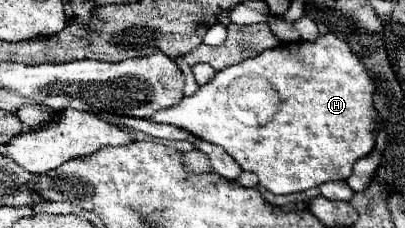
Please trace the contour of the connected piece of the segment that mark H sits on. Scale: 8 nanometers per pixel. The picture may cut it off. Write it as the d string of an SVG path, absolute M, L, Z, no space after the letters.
M325 33L317 41L281 43L253 59L231 65L219 71L211 83L199 87L193 97L185 97L179 105L163 109L149 119L185 127L195 137L221 145L243 171L255 173L267 191L289 195L327 181L345 181L353 173L353 163L373 151L375 127L381 121L373 107L373 93L375 83L365 63L345 41Z

